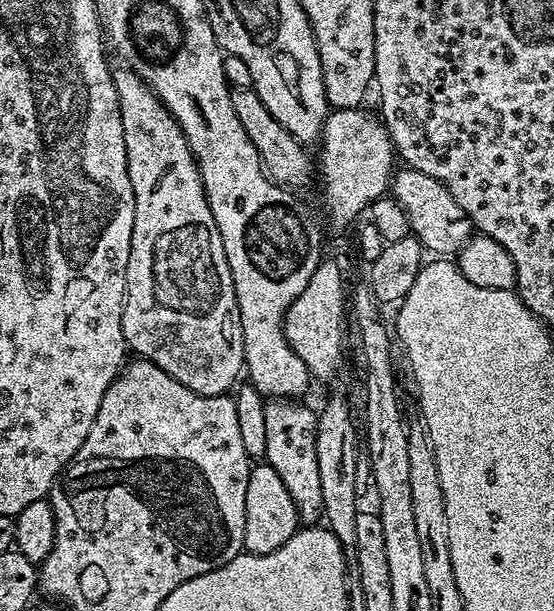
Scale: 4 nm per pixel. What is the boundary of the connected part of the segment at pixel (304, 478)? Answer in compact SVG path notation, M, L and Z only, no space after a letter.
M271 399L266 402L265 409L265 461L266 464L281 475L281 481L285 487L289 487L289 495L293 495L293 503L299 512L300 522L304 526L311 527L324 516L321 497L320 468L317 465L317 437L318 437L318 416L316 410L311 410L307 405L299 405L295 399Z

